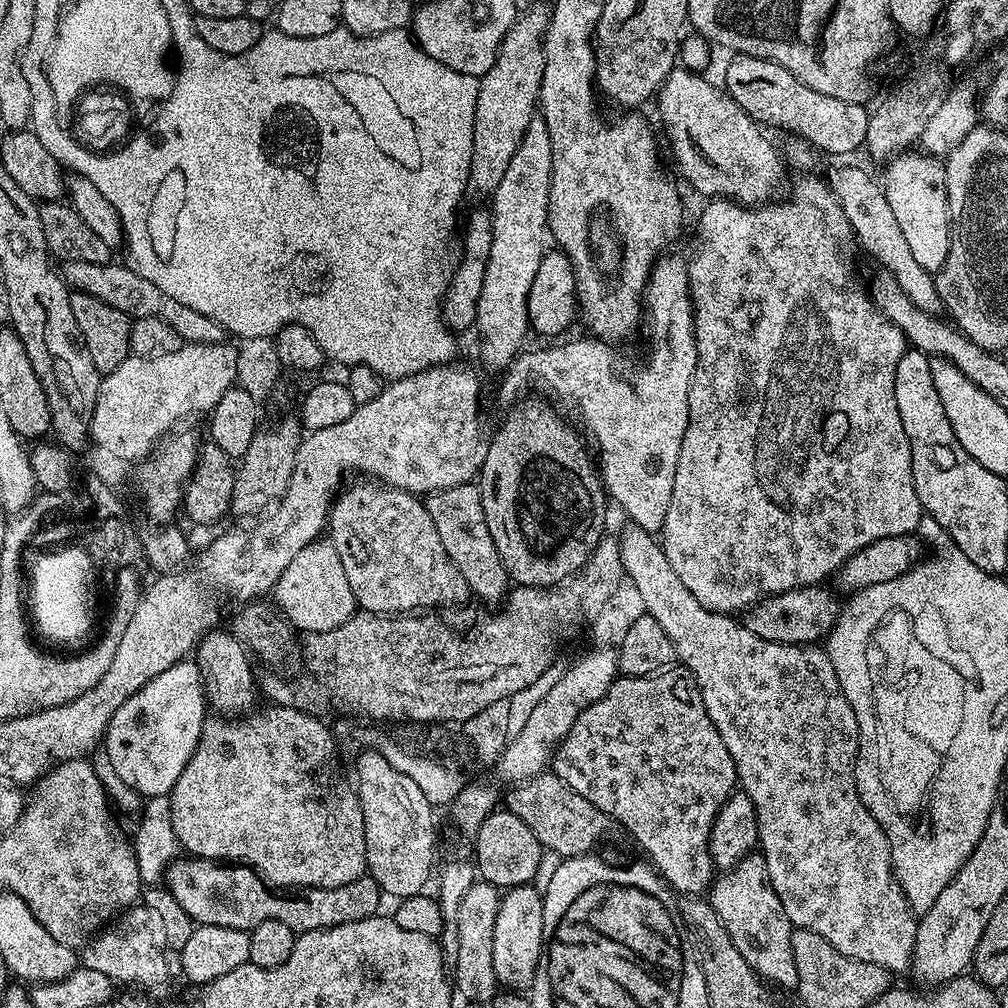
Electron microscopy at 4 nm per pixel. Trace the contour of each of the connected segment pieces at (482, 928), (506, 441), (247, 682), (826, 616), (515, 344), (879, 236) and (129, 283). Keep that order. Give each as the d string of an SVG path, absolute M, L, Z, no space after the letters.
M477 882L470 886L470 890L466 890L466 898L462 898L462 906L458 906L458 958L454 962L454 988L459 999L461 996L472 1004L487 1005L498 994L494 972L494 922L498 918L501 899L501 889Z
M529 395L521 399L515 405L516 408L509 414L508 420L500 424L500 429L496 433L491 433L487 441L488 452L484 456L484 465L480 467L478 483L480 485L480 497L482 498L482 510L484 511L484 521L490 530L490 538L494 538L494 546L498 546L498 554L506 566L511 583L522 588L555 588L558 582L564 578L570 578L574 575L587 559L590 558L591 552L598 546L600 539L605 535L604 529L604 500L606 501L606 489L598 475L597 465L588 457L588 452L584 449L584 444L580 441L581 433L571 428L550 405L547 399L539 395Z
M209 630L201 636L200 643L194 649L194 662L200 671L200 683L207 707L211 711L213 708L217 717L239 718L249 715L257 707L258 680L255 675L252 677L253 661L244 645L231 631L220 631Z
M811 584L769 595L743 613L742 623L758 634L758 638L766 638L766 642L819 645L832 631L842 611L841 601L836 601L837 593L831 587L824 587L828 586Z
M537 116L530 122L522 142L519 143L505 177L495 188L490 200L491 234L494 239L490 244L490 257L487 258L486 274L483 275L482 292L476 307L474 332L478 334L478 354L481 364L490 372L503 373L513 363L523 349L523 342L528 335L528 302L530 288L538 274L542 258L553 243L549 229L548 208L549 190L552 185L553 146L543 117Z
M840 168L830 176L830 187L852 226L855 239L860 239L861 246L880 263L879 267L892 273L914 306L933 314L939 313L942 305L933 273L922 270L922 265L914 259L914 253L910 251L902 229L890 211L890 202L886 202L881 181L867 176L860 168Z
M67 261L63 265L62 275L65 284L72 292L90 294L90 298L98 298L106 306L114 306L114 310L122 310L132 320L142 318L158 318L164 320L166 326L170 326L180 335L181 341L190 344L223 344L226 340L224 327L214 318L206 318L206 314L198 314L198 310L190 310L190 306L182 306L170 294L162 294L154 282L146 282L142 274L135 272L127 263L109 262L74 262Z

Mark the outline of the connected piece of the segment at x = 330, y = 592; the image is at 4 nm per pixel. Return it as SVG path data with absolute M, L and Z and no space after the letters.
M313 542L298 550L294 562L282 570L282 578L278 578L274 589L276 607L293 629L304 634L334 630L336 625L351 618L358 608L350 590L350 582L346 582L346 570L342 570L342 558L338 558L338 550L334 550L330 542L320 543Z

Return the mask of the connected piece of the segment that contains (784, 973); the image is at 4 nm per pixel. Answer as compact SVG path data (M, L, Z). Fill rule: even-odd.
M753 854L742 858L742 862L738 862L734 868L717 875L710 889L710 899L714 910L722 918L734 946L738 946L738 954L746 958L746 962L756 971L756 975L768 982L773 980L780 988L795 989L798 982L798 966L794 966L792 949L794 929L786 918L786 910L782 910L782 902L778 894L774 894L774 886L770 882L770 870L766 870L763 855Z

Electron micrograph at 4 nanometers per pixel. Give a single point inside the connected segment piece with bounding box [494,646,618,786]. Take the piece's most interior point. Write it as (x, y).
(586, 681)

